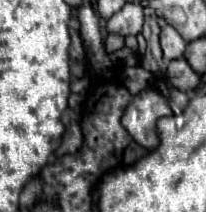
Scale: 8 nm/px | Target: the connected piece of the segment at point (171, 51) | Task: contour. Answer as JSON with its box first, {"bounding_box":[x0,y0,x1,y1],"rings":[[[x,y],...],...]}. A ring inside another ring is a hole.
{"bounding_box":[161,25,185,61],"rings":[[[171,25],[161,29],[161,49],[163,49],[163,59],[165,61],[181,59],[183,53],[185,53],[185,41]]]}

